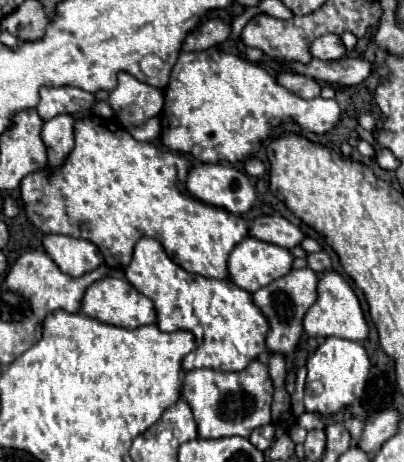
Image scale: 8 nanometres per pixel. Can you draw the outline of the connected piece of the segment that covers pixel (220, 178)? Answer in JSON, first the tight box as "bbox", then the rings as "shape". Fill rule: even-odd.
{"bbox":[187,164,255,214],"shape":[[[199,164],[189,172],[187,190],[211,206],[245,214],[255,202],[255,188],[245,172],[227,164]]]}

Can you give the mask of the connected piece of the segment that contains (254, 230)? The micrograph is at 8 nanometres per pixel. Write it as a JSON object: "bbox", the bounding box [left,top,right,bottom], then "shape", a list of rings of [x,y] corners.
{"bbox":[251,216,305,248],"shape":[[[261,216],[251,222],[251,236],[283,246],[283,248],[295,248],[301,244],[305,234],[299,226],[289,222],[283,216]]]}

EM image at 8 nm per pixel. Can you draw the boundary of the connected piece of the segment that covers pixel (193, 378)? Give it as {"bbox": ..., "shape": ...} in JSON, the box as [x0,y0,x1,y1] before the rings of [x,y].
{"bbox":[181,360,273,438],"shape":[[[251,360],[243,372],[217,372],[211,368],[189,370],[185,374],[181,394],[193,410],[199,438],[249,438],[255,428],[271,422],[273,382],[269,376],[269,366],[261,360]]]}

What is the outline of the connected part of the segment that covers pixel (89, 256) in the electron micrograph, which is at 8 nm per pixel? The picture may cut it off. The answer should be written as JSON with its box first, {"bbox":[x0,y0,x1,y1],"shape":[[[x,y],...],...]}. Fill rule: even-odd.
{"bbox":[43,236,103,276],"shape":[[[45,236],[43,246],[55,264],[69,276],[83,276],[103,264],[103,258],[95,244],[83,238],[71,236]]]}

